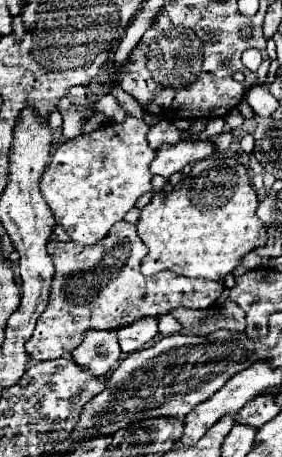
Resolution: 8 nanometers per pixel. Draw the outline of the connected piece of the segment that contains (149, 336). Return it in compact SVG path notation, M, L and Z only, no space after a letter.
M137 320L137 324L131 324L129 328L119 328L119 346L125 354L141 350L147 342L151 342L157 334L157 320Z

